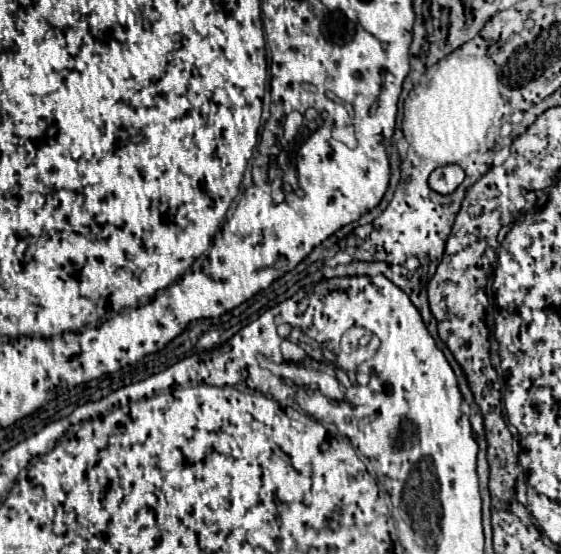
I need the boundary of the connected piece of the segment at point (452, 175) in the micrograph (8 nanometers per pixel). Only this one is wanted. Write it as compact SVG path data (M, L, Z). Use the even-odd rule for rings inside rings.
M444 165L430 175L430 187L442 195L452 193L462 181L464 181L464 169L460 165Z

